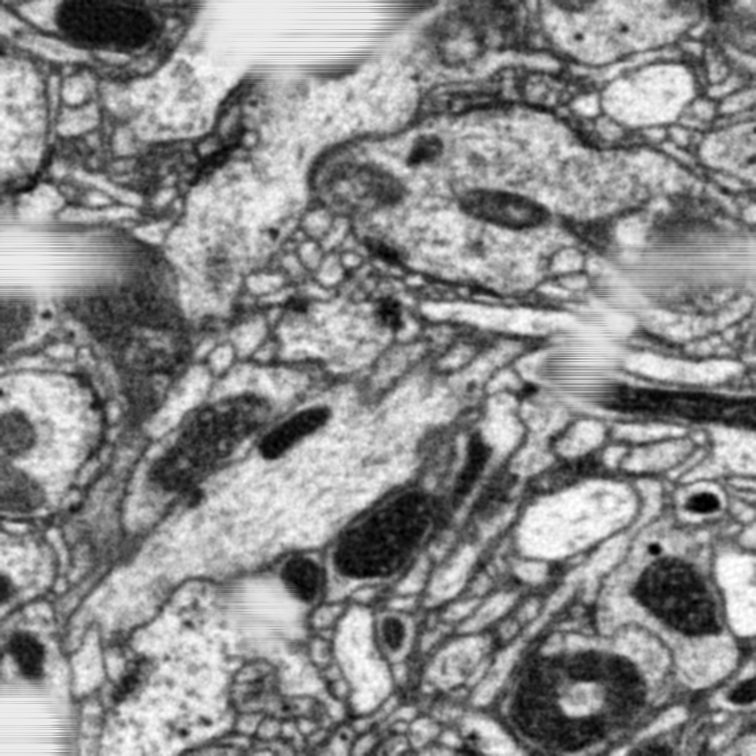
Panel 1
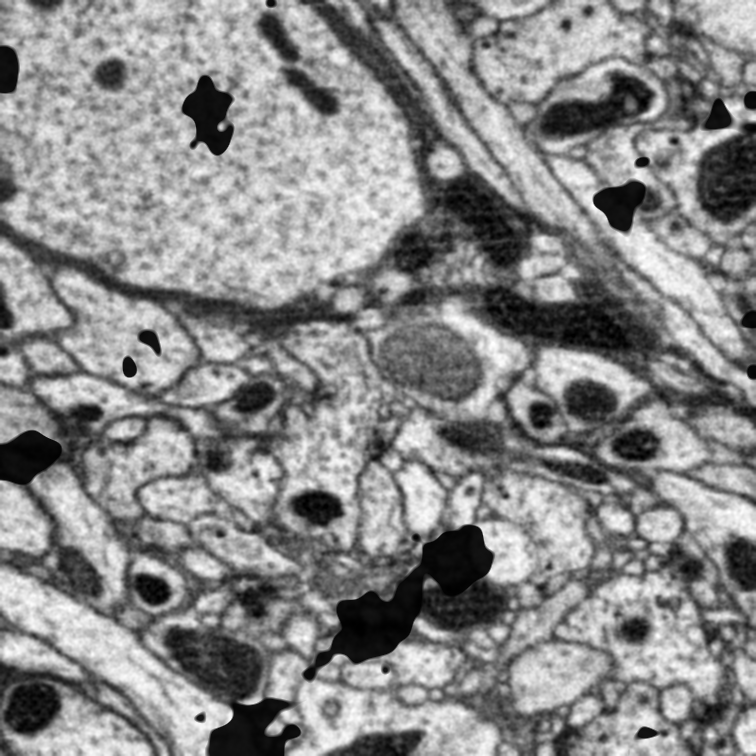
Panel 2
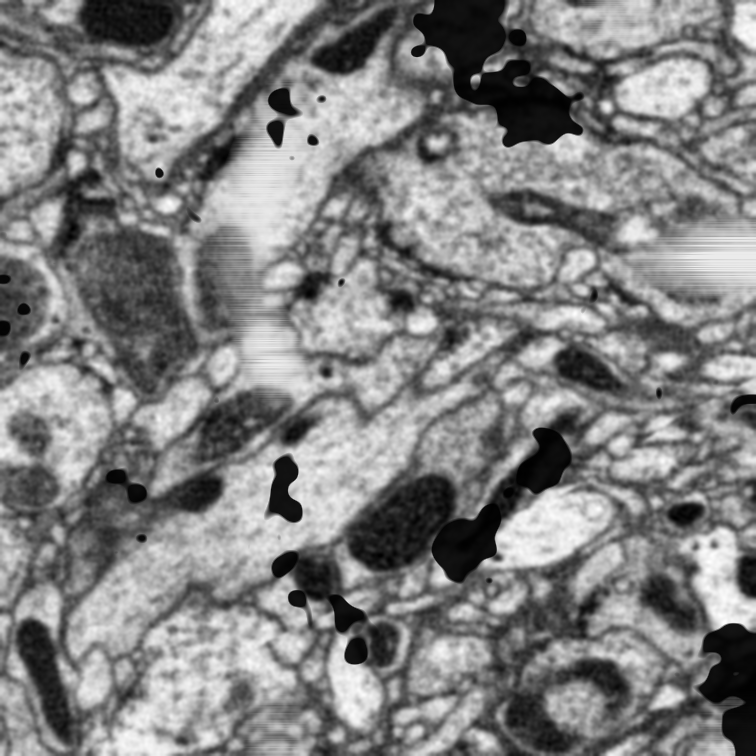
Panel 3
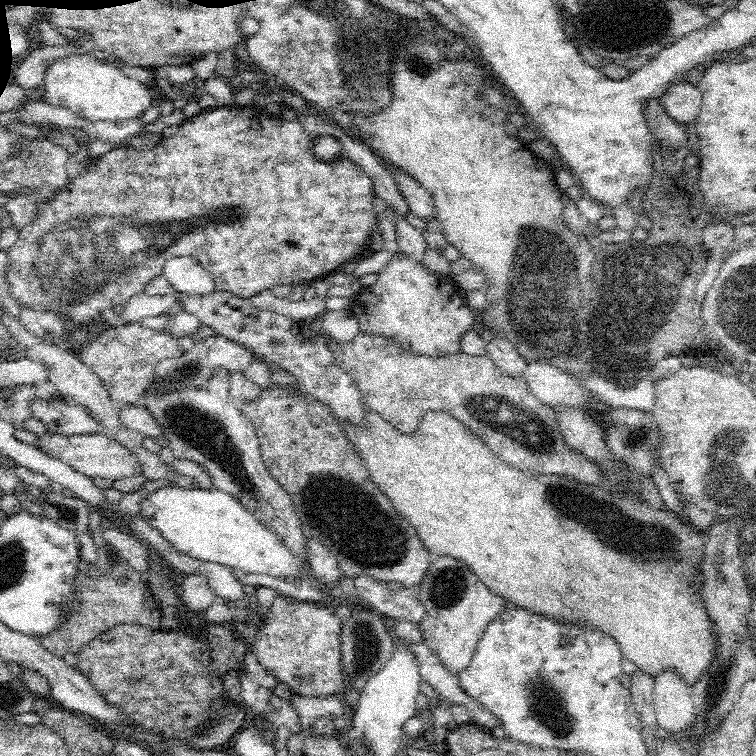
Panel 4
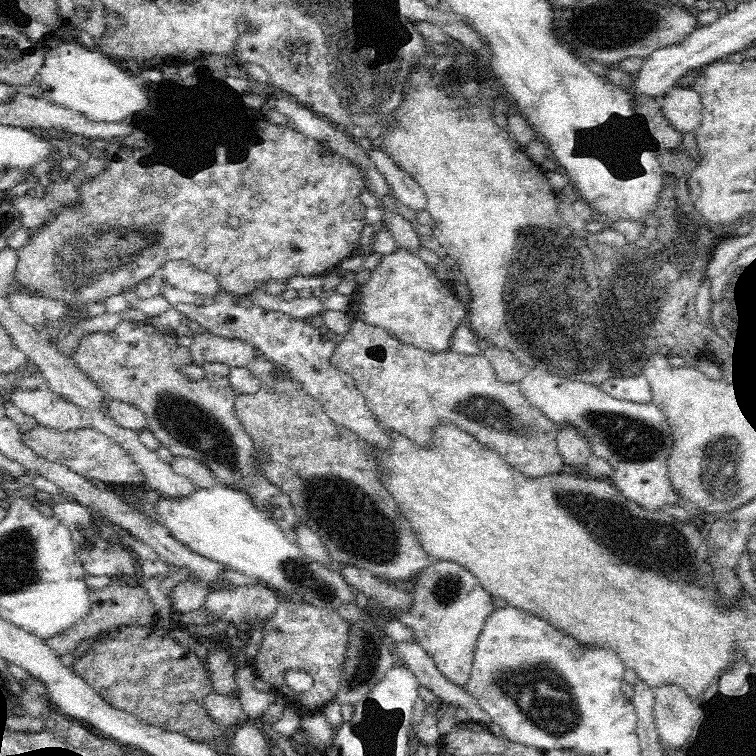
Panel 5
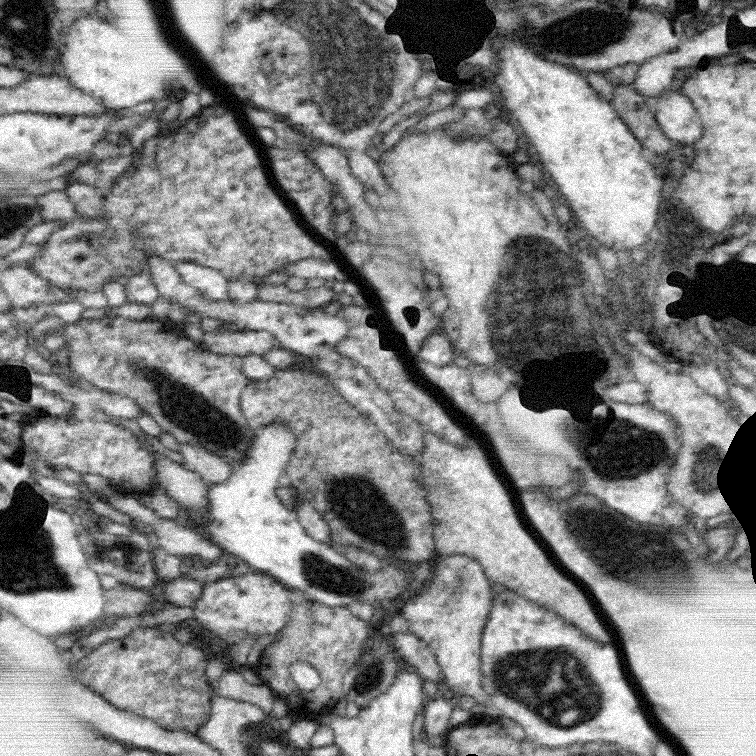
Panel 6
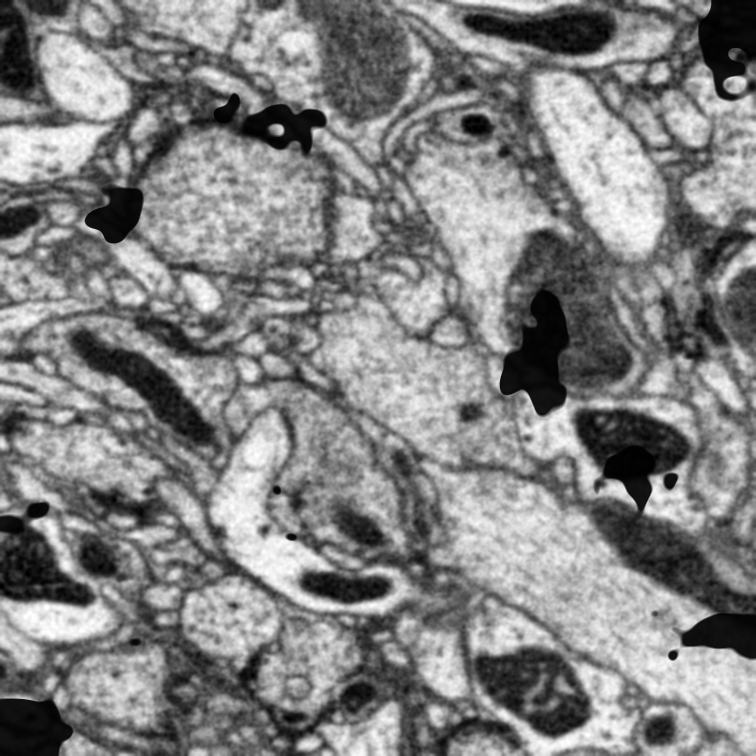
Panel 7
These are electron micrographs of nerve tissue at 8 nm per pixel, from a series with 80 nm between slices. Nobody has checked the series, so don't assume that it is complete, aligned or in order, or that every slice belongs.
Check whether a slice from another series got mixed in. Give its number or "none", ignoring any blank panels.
2

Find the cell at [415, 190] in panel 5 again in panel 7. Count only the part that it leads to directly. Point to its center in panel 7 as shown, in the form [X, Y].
[336, 50]

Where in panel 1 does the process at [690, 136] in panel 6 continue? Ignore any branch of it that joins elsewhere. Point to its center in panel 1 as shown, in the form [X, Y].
[77, 88]

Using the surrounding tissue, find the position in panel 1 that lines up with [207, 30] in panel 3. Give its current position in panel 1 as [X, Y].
[198, 36]

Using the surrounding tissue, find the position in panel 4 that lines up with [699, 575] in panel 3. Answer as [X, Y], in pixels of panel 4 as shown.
[47, 569]

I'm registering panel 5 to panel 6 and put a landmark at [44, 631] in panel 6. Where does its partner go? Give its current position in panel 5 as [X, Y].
[39, 634]

